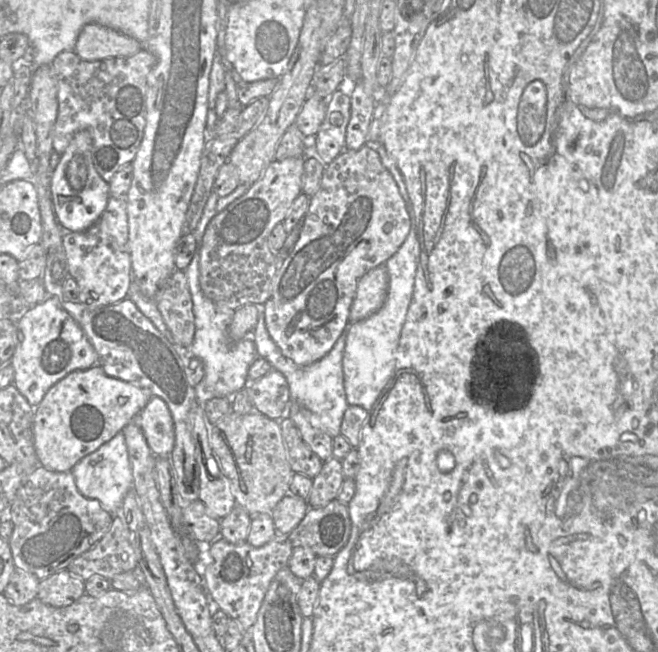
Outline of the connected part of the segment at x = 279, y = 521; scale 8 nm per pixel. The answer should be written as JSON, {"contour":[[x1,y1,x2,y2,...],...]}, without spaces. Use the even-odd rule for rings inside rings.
{"contour":[[285,495,271,512,276,533,291,533,298,526,309,509,307,500,298,496]]}

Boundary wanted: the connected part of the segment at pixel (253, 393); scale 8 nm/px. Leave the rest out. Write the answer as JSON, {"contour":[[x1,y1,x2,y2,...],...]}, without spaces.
{"contour":[[272,369,264,377,248,383,247,390,255,411,272,420,287,417,290,390,281,372]]}

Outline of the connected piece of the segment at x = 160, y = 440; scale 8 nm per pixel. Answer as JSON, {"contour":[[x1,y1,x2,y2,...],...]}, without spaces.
{"contour":[[151,396,134,419,156,457,170,457,175,444,174,422,165,401]]}

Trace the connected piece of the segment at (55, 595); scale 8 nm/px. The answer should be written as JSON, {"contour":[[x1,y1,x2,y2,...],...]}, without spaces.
{"contour":[[65,569,39,583,37,597,53,607,68,606,85,593,85,581]]}

